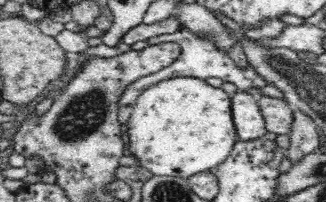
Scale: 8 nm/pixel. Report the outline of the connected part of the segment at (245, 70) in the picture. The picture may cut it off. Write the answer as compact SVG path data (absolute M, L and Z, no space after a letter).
M180 26L174 33L166 33L149 38L146 39L146 43L149 45L156 45L160 42L174 43L174 47L178 49L178 55L170 66L166 66L156 73L141 77L134 81L132 85L129 85L128 89L120 97L120 105L122 106L133 106L143 91L146 91L146 89L160 81L169 80L174 77L195 77L202 80L208 79L208 77L216 77L216 79L222 79L223 82L226 81L226 83L235 85L238 92L248 92L249 89L262 89L262 87L270 85L270 82L262 74L258 74L256 66L251 65L250 62L246 63L246 67L236 65L227 51L223 51L215 43L214 36L210 36L210 34L193 33L190 29Z

